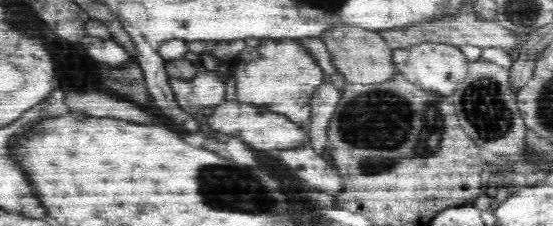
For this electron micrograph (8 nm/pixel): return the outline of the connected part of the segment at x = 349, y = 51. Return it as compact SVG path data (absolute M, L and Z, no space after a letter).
M337 24L337 26L323 30L319 38L326 46L332 65L343 74L347 81L369 84L373 81L384 81L397 71L391 64L392 48L378 32L365 30L361 26L351 26L351 24Z

